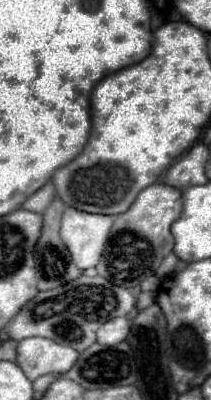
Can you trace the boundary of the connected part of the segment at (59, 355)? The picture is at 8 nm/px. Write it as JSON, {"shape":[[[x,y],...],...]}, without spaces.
{"shape":[[[24,338],[18,342],[18,366],[28,380],[42,374],[66,374],[78,360],[78,350],[48,338]]]}

